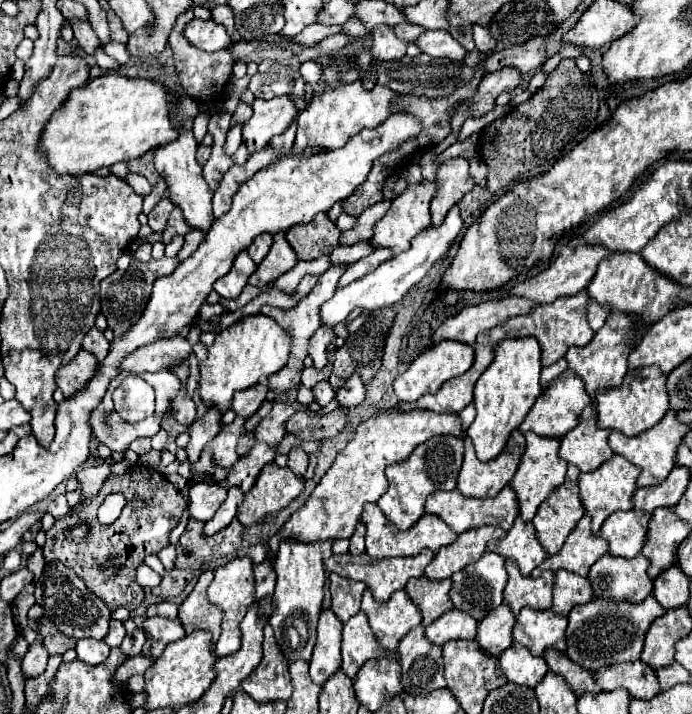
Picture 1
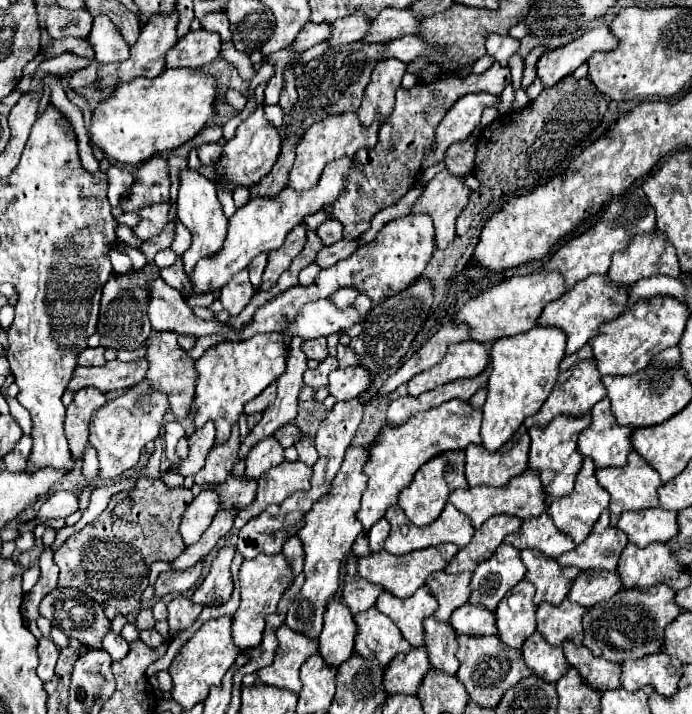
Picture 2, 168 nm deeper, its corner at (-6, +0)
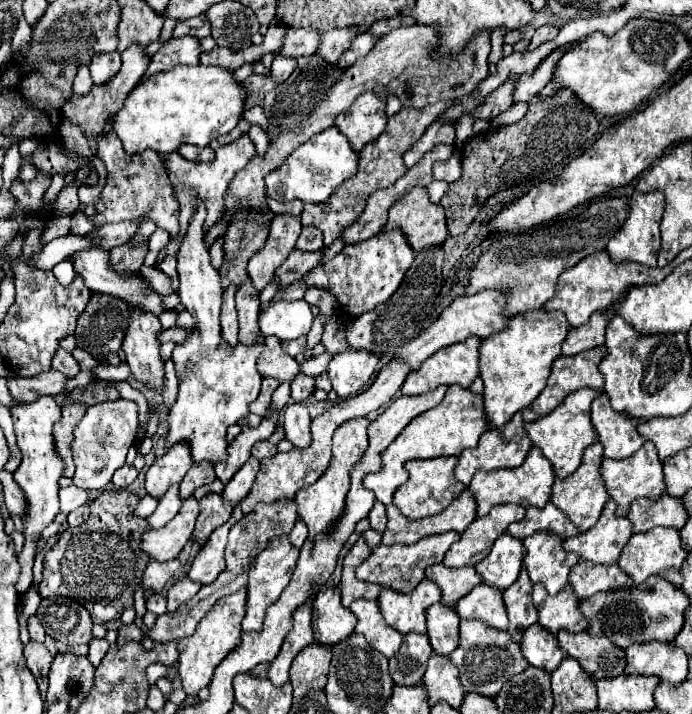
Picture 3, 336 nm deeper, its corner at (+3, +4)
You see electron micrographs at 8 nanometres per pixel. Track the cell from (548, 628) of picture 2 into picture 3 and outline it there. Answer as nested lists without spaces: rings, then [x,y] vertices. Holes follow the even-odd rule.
[[[535,584],[533,602],[539,612],[539,624],[551,634],[557,634],[563,628],[569,632],[587,630],[587,618],[579,610],[579,598],[575,596],[571,584],[555,596],[549,596],[541,584]]]

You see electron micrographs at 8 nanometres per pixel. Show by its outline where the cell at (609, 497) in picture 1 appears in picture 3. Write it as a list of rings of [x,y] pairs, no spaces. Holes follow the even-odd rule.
[[[645,442],[633,456],[623,460],[603,460],[601,476],[605,480],[609,496],[619,504],[617,514],[627,516],[631,502],[637,498],[659,498],[665,492],[665,480],[663,480],[663,464],[657,456],[657,448],[651,442]]]

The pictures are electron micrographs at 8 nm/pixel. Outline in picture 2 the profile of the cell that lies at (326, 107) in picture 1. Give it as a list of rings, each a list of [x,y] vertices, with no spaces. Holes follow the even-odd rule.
[[[342,112],[336,116],[326,116],[324,120],[312,124],[312,128],[306,130],[304,140],[296,148],[296,162],[294,162],[294,168],[290,170],[288,186],[294,190],[312,188],[318,182],[324,170],[324,164],[340,156],[354,156],[360,148],[374,148],[374,144],[378,142],[378,128],[380,128],[380,120],[376,118],[370,124],[370,128],[364,130],[360,120],[356,120],[356,112]]]

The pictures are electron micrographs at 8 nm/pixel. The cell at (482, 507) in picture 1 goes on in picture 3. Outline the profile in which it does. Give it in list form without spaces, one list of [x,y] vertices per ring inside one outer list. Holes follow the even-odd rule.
[[[531,448],[525,462],[511,470],[495,470],[495,472],[477,472],[469,484],[477,500],[477,516],[485,516],[497,504],[519,504],[523,508],[537,506],[543,508],[551,498],[551,484],[555,482],[555,472],[551,462],[539,452],[539,448]]]

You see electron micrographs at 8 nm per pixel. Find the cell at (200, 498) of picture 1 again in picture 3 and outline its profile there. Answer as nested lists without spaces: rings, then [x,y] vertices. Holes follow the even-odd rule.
[[[195,498],[185,500],[181,510],[171,522],[167,522],[159,530],[149,530],[141,536],[141,550],[149,558],[159,562],[173,560],[191,538],[197,514],[199,514],[199,502]]]

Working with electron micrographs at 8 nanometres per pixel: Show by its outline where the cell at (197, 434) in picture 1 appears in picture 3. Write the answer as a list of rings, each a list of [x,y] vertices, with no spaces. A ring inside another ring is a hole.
[[[181,442],[175,444],[173,448],[169,448],[169,452],[163,458],[155,460],[155,464],[147,470],[147,478],[145,478],[147,494],[161,500],[167,488],[171,484],[179,484],[191,466],[193,462],[187,444]]]

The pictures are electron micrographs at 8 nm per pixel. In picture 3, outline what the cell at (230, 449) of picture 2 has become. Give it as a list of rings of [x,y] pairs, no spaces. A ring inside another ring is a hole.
[[[201,462],[197,466],[191,466],[191,470],[185,474],[185,478],[179,484],[181,500],[191,498],[195,488],[199,488],[203,484],[211,484],[213,480],[215,480],[215,472],[213,472],[213,466],[209,462]]]

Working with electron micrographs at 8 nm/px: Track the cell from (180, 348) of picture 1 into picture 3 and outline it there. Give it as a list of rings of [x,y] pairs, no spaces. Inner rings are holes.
[[[49,370],[31,378],[23,378],[19,374],[7,376],[7,388],[13,404],[31,404],[41,396],[55,396],[63,390],[67,378],[61,372]]]

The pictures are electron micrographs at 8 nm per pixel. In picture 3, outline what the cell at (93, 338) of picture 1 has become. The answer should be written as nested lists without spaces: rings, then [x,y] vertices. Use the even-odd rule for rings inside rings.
[[[59,348],[59,350],[57,350],[57,354],[55,354],[55,358],[53,358],[51,368],[53,368],[53,370],[63,372],[67,378],[73,378],[73,376],[81,370],[81,368],[79,368],[79,364],[77,364],[77,360],[75,360],[69,352],[65,352],[63,348]]]

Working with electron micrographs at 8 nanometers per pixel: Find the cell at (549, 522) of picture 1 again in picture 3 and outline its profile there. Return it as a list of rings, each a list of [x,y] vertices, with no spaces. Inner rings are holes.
[[[593,444],[593,446],[589,446],[589,448],[585,450],[581,466],[579,466],[573,474],[569,474],[567,478],[563,478],[563,480],[557,478],[555,484],[553,484],[551,502],[553,502],[557,508],[561,508],[561,510],[569,516],[569,520],[571,520],[581,532],[585,532],[587,528],[595,526],[595,522],[599,520],[599,516],[601,516],[601,512],[603,512],[605,502],[609,500],[605,482],[603,482],[601,472],[599,472],[599,470],[601,470],[601,462],[603,462],[603,446],[601,446],[601,444]]]

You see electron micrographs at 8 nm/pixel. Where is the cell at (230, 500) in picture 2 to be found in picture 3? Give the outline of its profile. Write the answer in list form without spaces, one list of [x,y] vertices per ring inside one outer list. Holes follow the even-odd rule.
[[[209,494],[199,502],[199,518],[193,530],[193,540],[205,544],[209,540],[209,534],[219,528],[221,524],[225,524],[231,516],[231,506],[223,502],[221,494]]]

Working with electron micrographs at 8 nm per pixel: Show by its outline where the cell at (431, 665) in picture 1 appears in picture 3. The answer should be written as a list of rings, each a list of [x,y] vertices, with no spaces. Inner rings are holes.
[[[433,604],[427,610],[427,634],[435,654],[451,654],[459,644],[459,614],[445,604]]]

